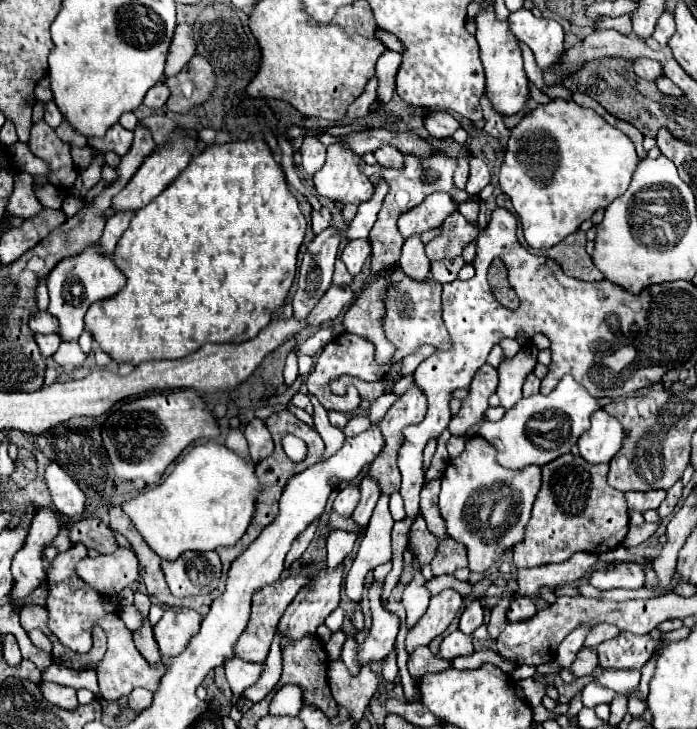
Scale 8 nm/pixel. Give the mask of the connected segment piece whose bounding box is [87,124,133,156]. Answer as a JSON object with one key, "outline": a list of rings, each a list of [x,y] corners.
{"outline":[[[113,124],[105,136],[101,138],[87,138],[87,144],[99,152],[115,152],[119,156],[123,156],[125,152],[129,152],[133,142],[133,132],[125,130],[121,124]]]}

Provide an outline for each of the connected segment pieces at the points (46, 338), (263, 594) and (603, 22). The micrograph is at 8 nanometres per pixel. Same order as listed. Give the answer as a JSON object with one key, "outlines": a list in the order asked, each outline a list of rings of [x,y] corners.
{"outlines":[[[[35,334],[35,340],[37,340],[39,350],[45,358],[53,356],[53,352],[57,352],[57,348],[61,344],[61,338],[57,334]]],[[[289,576],[281,582],[275,582],[275,584],[269,584],[265,586],[261,592],[255,594],[253,598],[253,612],[251,612],[251,620],[245,628],[245,632],[241,634],[241,640],[237,642],[237,650],[235,650],[235,656],[239,656],[241,660],[245,662],[265,662],[267,654],[269,654],[269,646],[273,642],[273,634],[277,630],[277,622],[279,618],[283,616],[285,608],[291,604],[291,600],[295,598],[295,594],[303,588],[303,586],[309,586],[311,578],[307,576]]],[[[629,14],[617,16],[617,18],[601,18],[597,22],[597,28],[615,28],[621,34],[631,34],[631,20],[629,20]]]]}

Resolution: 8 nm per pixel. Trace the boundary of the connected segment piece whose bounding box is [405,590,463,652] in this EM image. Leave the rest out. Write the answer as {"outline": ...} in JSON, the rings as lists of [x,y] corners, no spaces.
{"outline":[[[443,590],[441,594],[431,596],[427,612],[407,634],[407,640],[405,640],[407,652],[413,652],[415,646],[429,644],[435,636],[443,634],[445,628],[453,622],[461,604],[463,604],[463,596],[457,590]]]}

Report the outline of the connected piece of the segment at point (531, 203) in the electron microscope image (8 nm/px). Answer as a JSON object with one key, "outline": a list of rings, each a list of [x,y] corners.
{"outline":[[[553,100],[551,104],[537,106],[511,130],[511,140],[499,172],[499,184],[501,190],[509,194],[513,210],[519,214],[527,244],[531,248],[551,248],[565,236],[573,234],[595,210],[607,208],[627,190],[637,160],[633,142],[621,130],[607,124],[599,114],[569,104],[567,100]]]}

